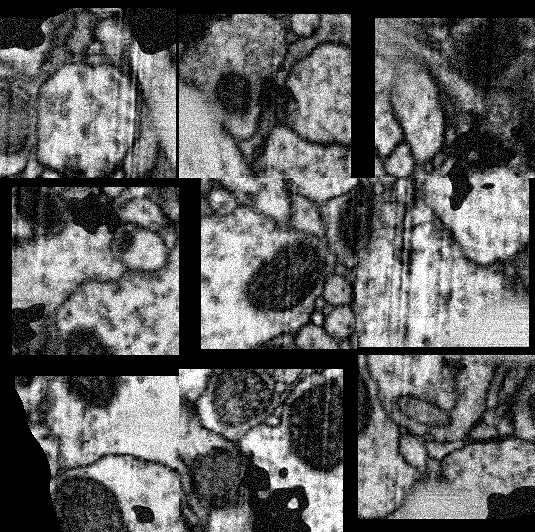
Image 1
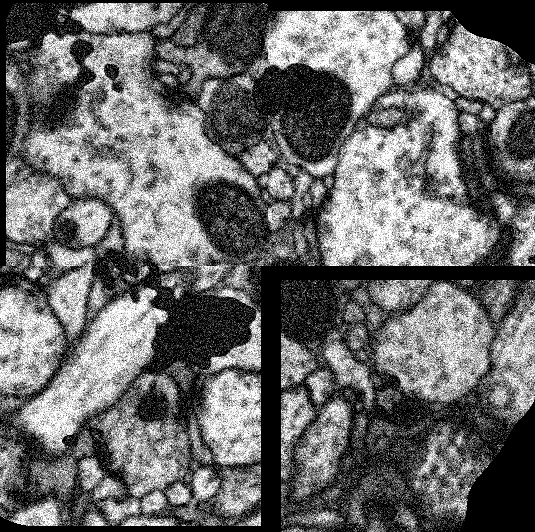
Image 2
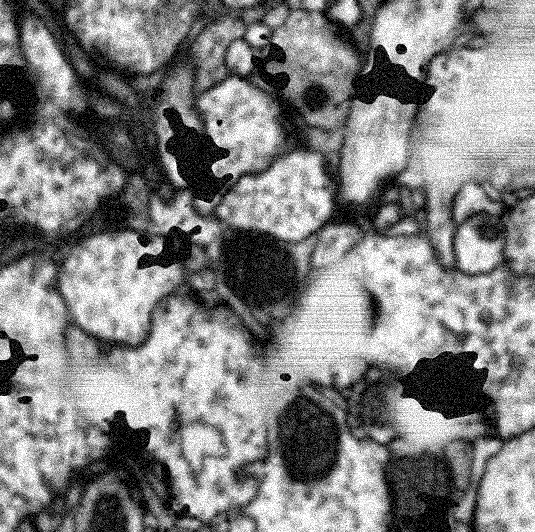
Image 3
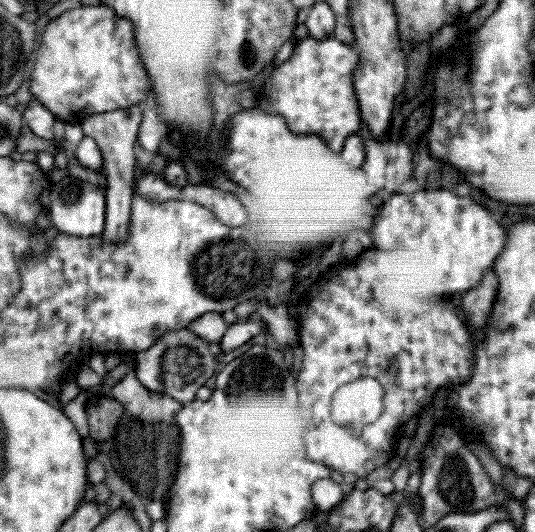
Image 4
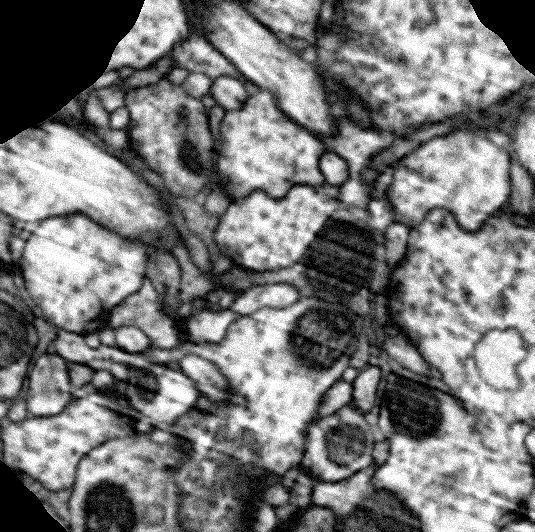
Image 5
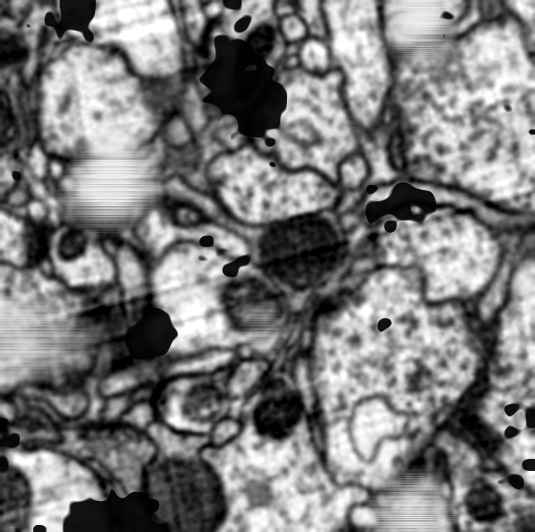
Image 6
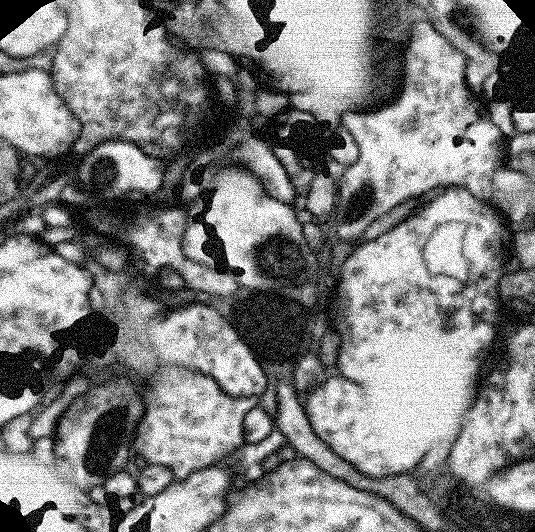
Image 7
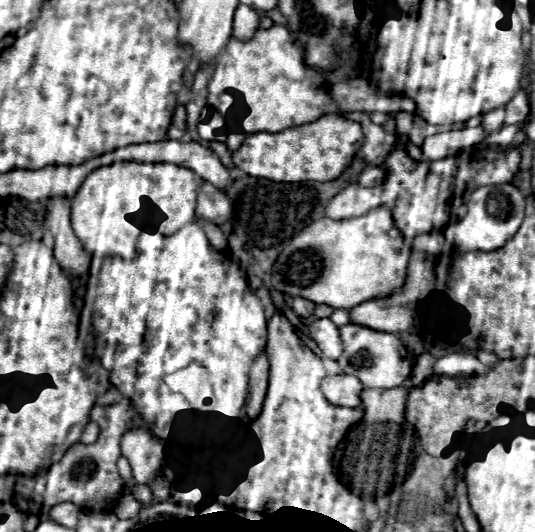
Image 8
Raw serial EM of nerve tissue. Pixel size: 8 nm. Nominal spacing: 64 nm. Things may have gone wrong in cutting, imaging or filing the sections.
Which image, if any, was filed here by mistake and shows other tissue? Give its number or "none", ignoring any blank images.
none

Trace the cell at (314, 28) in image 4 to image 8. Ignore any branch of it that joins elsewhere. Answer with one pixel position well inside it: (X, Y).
(246, 23)

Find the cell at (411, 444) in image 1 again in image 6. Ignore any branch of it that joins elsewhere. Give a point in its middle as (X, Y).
(362, 517)

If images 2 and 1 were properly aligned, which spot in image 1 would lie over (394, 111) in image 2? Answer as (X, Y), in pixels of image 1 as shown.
(414, 414)

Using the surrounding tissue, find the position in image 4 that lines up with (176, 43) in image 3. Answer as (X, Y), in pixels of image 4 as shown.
(382, 2)

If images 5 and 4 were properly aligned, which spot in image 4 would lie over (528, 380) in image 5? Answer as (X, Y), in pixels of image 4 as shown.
(361, 439)

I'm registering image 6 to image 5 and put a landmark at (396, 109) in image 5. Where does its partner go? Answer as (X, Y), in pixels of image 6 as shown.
(438, 163)

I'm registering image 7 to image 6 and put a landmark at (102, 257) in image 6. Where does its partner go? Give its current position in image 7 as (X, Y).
(134, 188)

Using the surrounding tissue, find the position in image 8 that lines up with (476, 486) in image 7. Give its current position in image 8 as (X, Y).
(11, 237)

